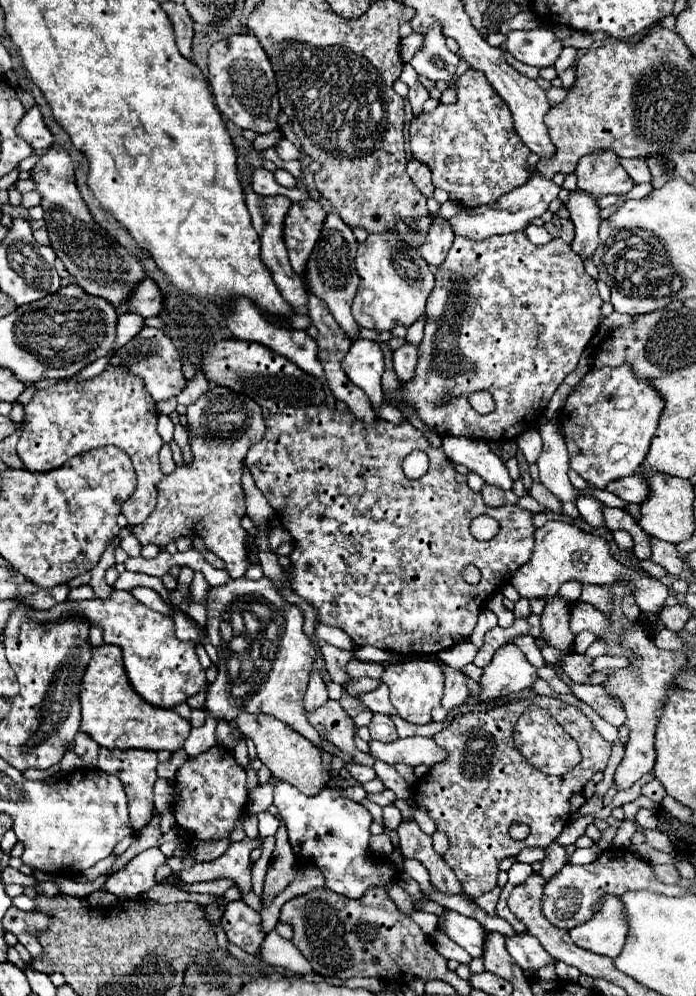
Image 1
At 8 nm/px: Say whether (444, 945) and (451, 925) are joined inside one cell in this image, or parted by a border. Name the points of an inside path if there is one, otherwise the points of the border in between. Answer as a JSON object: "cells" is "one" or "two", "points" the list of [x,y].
{"cells":"two","points":[[436,930],[442,931],[449,939],[463,947],[472,958]]}

